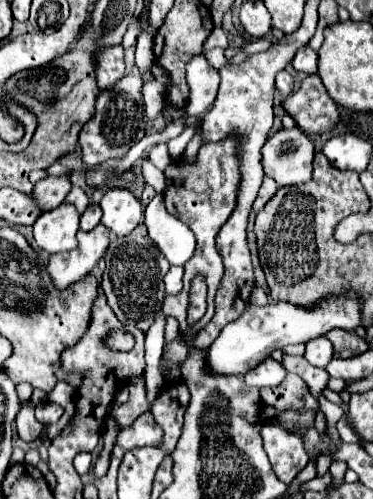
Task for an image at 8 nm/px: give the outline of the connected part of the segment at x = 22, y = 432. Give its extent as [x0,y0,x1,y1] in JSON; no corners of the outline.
[16,401,44,443]

